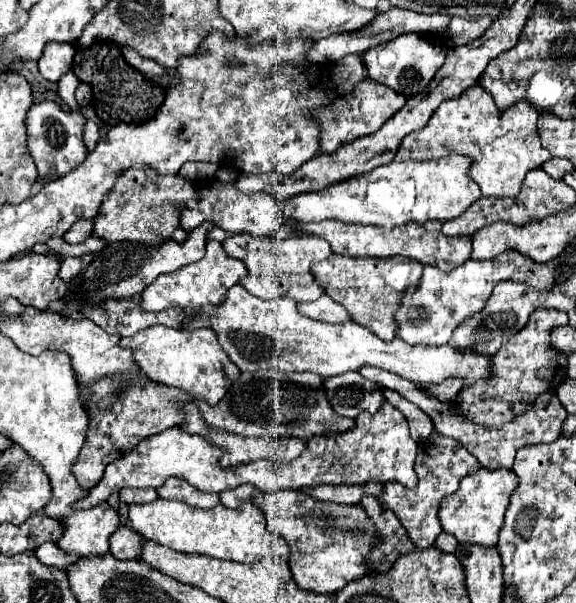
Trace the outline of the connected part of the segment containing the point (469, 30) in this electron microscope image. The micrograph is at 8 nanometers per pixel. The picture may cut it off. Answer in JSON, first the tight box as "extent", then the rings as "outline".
{"extent":[446,19,492,45],"outline":[[[450,19],[446,35],[450,35],[450,41],[454,45],[464,45],[468,41],[474,41],[474,39],[482,37],[482,33],[490,25],[492,25],[490,19],[476,19],[474,23],[466,23],[464,19]]]}

